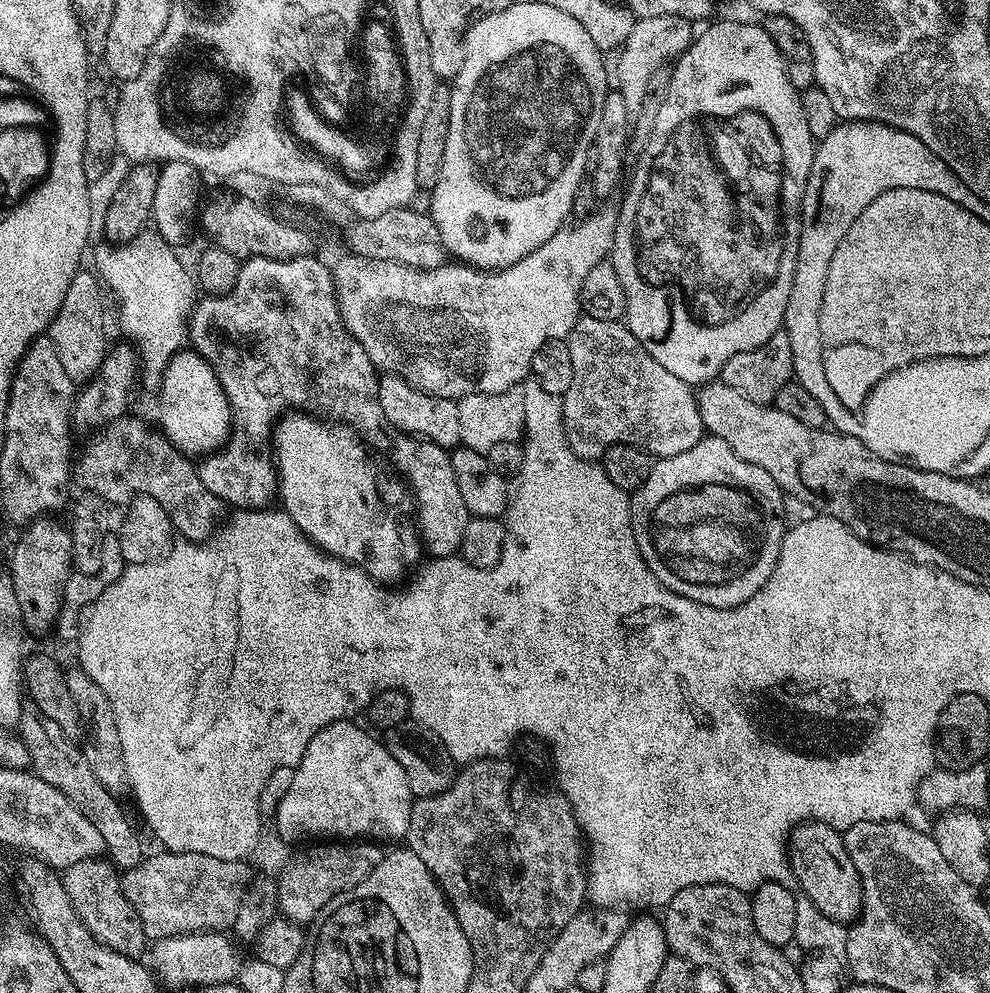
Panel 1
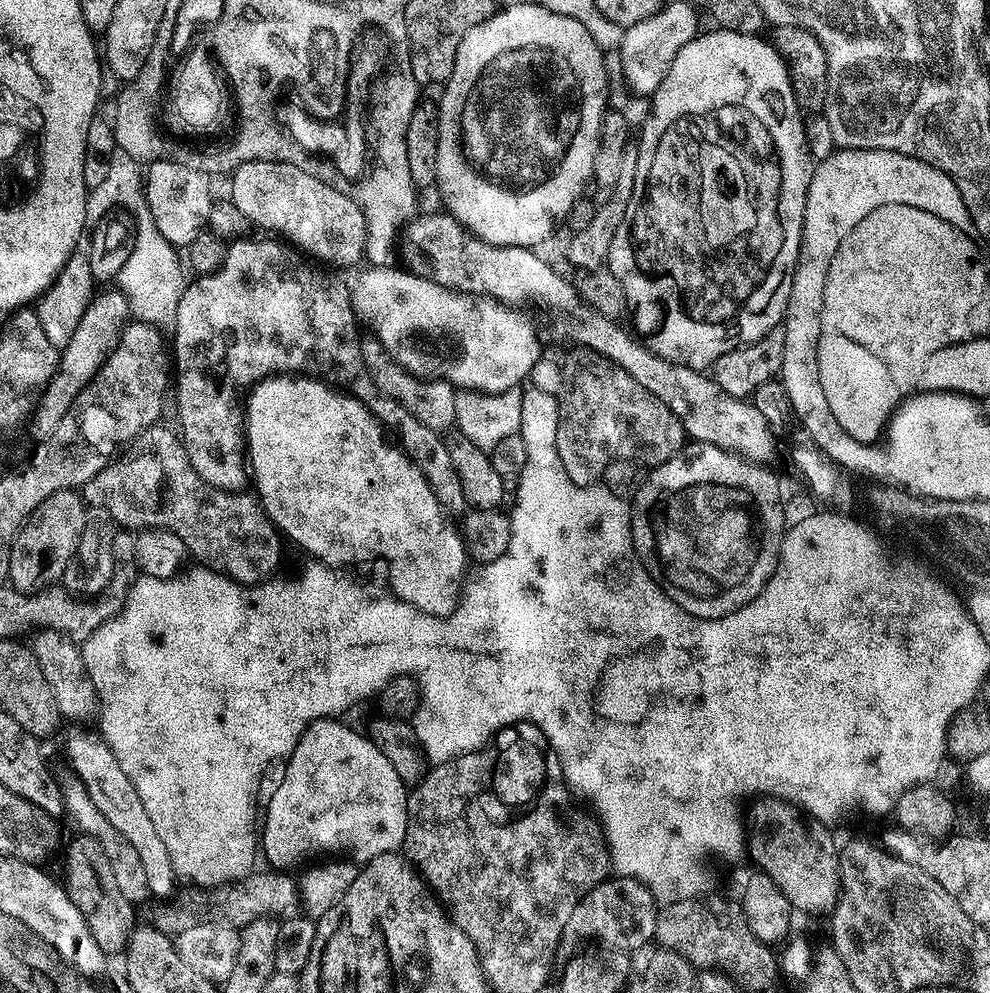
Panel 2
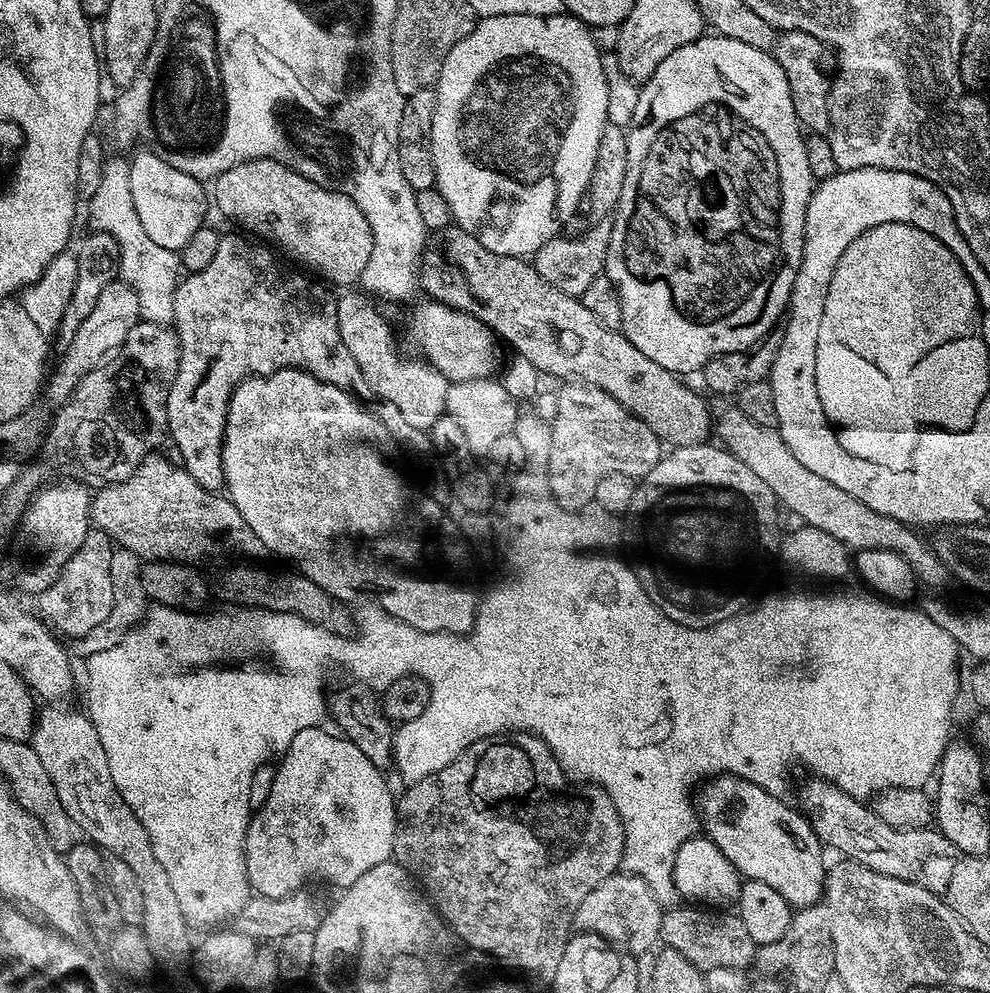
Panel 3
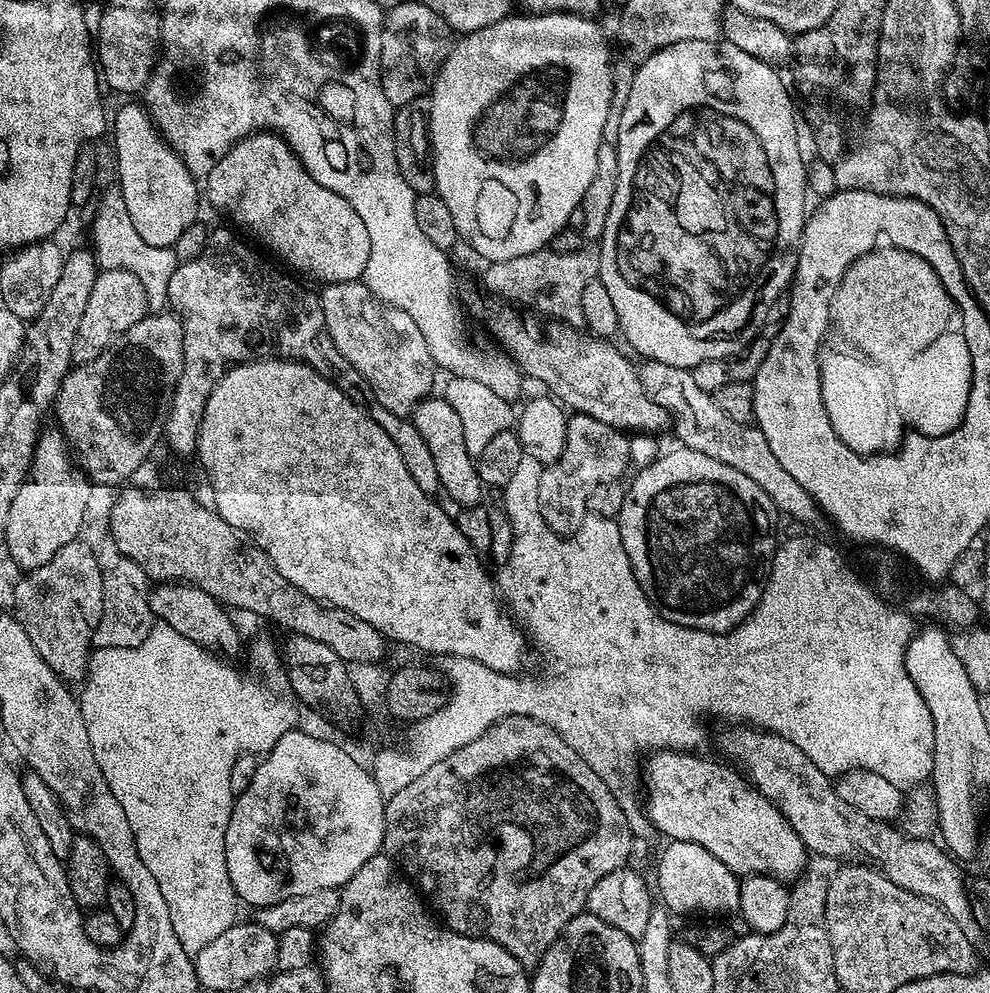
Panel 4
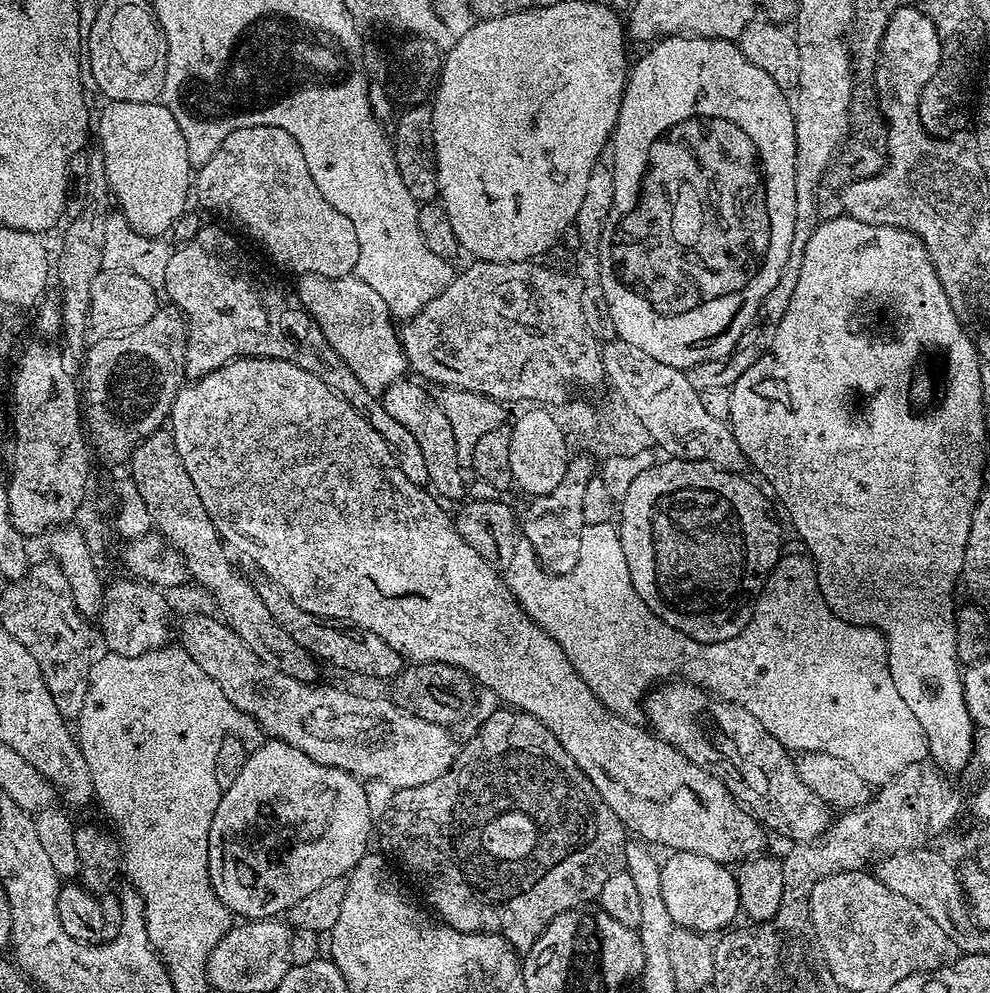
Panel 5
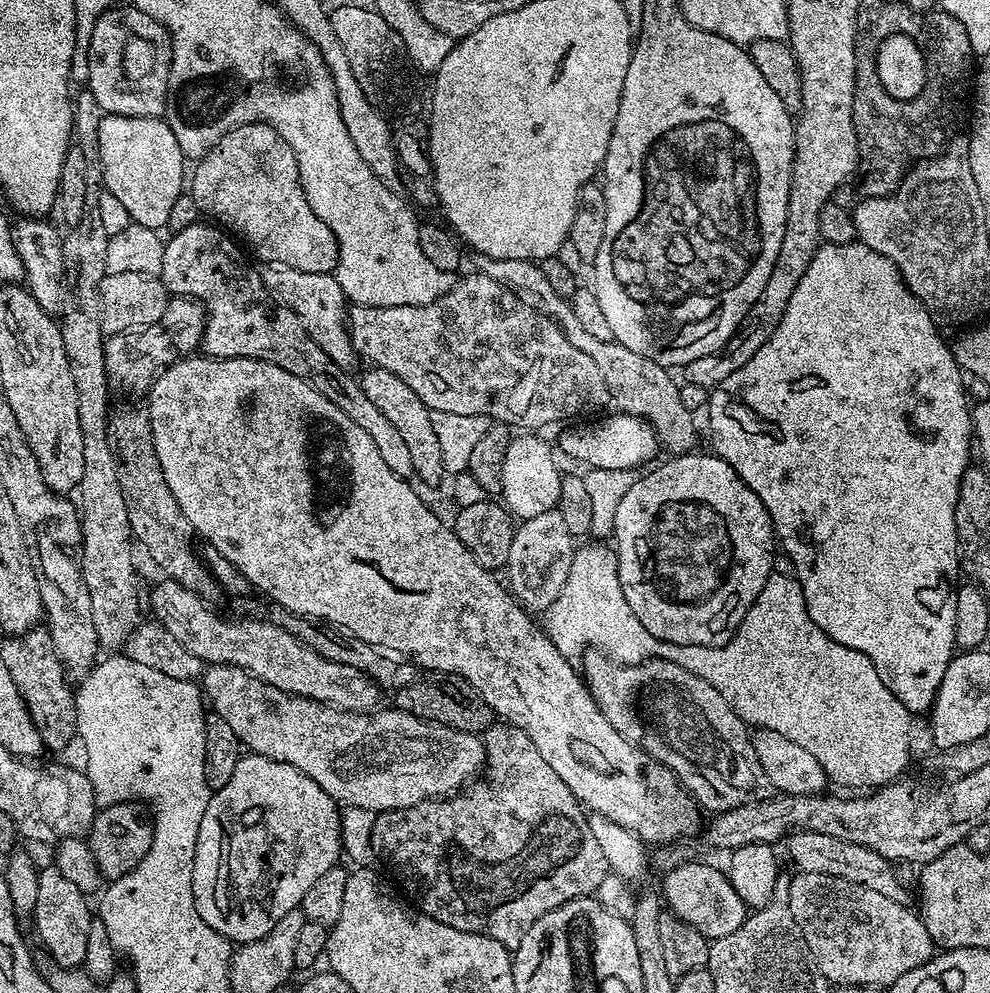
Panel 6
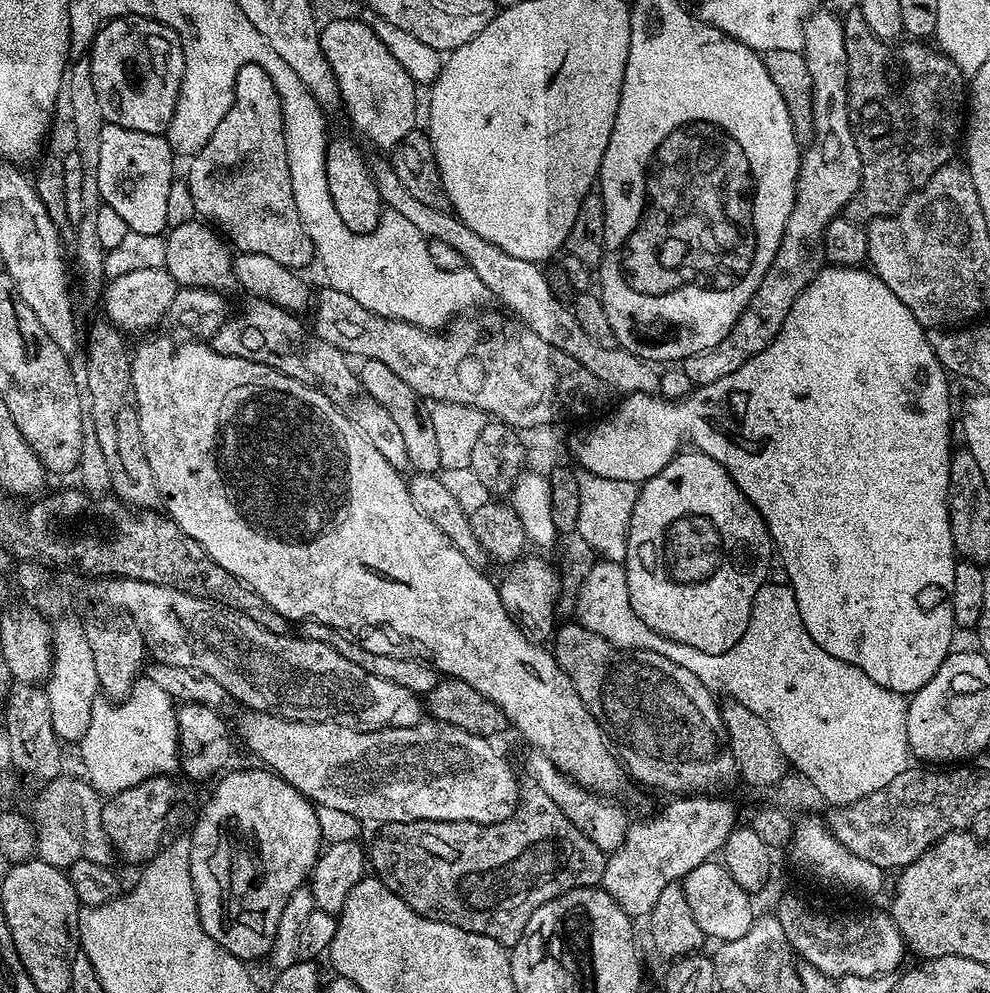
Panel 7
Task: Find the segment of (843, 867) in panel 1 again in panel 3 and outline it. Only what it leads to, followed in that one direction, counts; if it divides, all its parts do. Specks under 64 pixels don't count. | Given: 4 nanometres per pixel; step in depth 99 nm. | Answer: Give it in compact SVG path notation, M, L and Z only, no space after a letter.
M713 776L699 789L698 820L703 835L722 850L742 877L766 882L797 910L821 903L826 848L803 811L780 799L784 798L740 776Z

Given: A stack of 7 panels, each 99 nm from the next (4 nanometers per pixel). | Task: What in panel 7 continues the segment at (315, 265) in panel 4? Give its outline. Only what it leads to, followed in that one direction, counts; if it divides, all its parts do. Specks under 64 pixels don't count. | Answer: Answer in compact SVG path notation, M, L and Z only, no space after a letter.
M247 64L238 70L234 102L230 110L226 110L226 118L218 122L206 146L191 157L189 164L192 165L188 168L188 196L196 207L195 215L219 229L233 249L266 254L266 258L274 258L274 262L293 270L304 270L300 268L313 263L312 243L302 226L302 218L298 218L298 206L294 206L290 166L286 162L284 115L278 90L274 90L274 82L262 66Z

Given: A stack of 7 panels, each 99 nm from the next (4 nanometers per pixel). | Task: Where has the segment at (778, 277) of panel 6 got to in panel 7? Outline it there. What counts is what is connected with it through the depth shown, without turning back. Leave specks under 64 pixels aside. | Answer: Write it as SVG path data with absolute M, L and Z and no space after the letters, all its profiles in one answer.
M848 107L844 110L844 128L814 128L814 132L811 143L801 153L794 206L786 220L778 253L765 278L762 278L758 290L754 290L754 298L750 298L750 302L744 307L744 313L738 318L738 322L734 322L730 334L726 334L726 338L722 338L718 346L710 346L710 350L698 350L698 354L690 354L684 359L682 368L689 385L718 382L718 378L734 374L734 370L738 370L742 362L766 350L766 346L774 342L778 330L782 330L782 322L786 322L786 314L790 314L790 306L794 306L796 296L824 266L824 230L832 219L839 217L846 202L858 190L861 182L861 158L853 132L849 128Z

